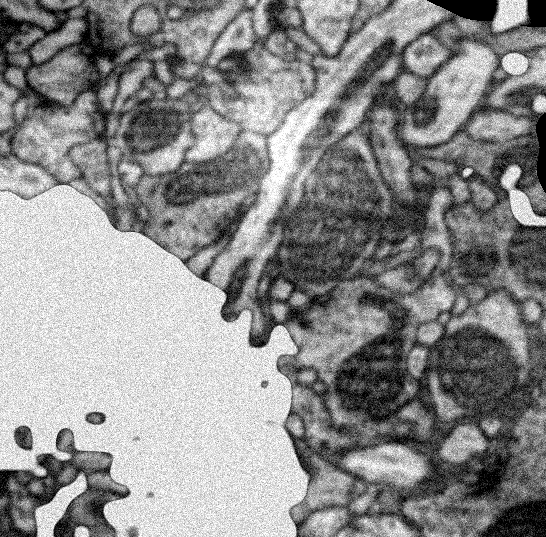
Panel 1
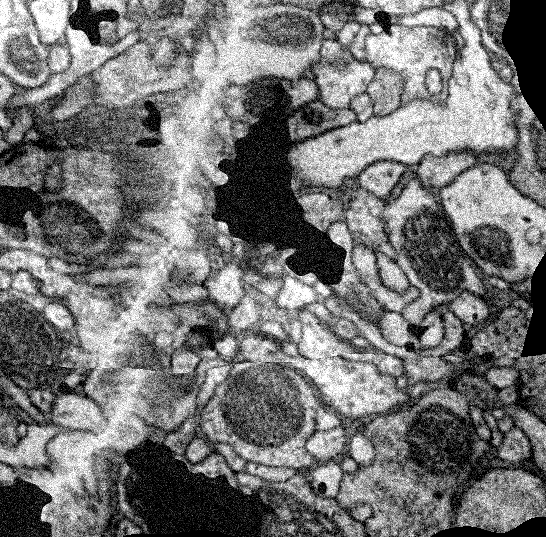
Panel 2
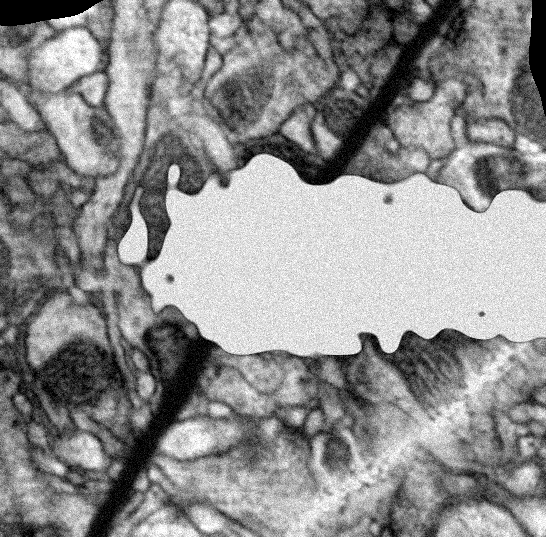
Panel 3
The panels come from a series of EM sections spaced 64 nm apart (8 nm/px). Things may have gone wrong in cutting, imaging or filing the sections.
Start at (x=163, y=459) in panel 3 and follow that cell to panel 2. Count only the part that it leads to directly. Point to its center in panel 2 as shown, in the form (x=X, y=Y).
(x=264, y=413)

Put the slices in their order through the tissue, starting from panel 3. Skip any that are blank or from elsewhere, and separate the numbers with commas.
3, 1, 2

